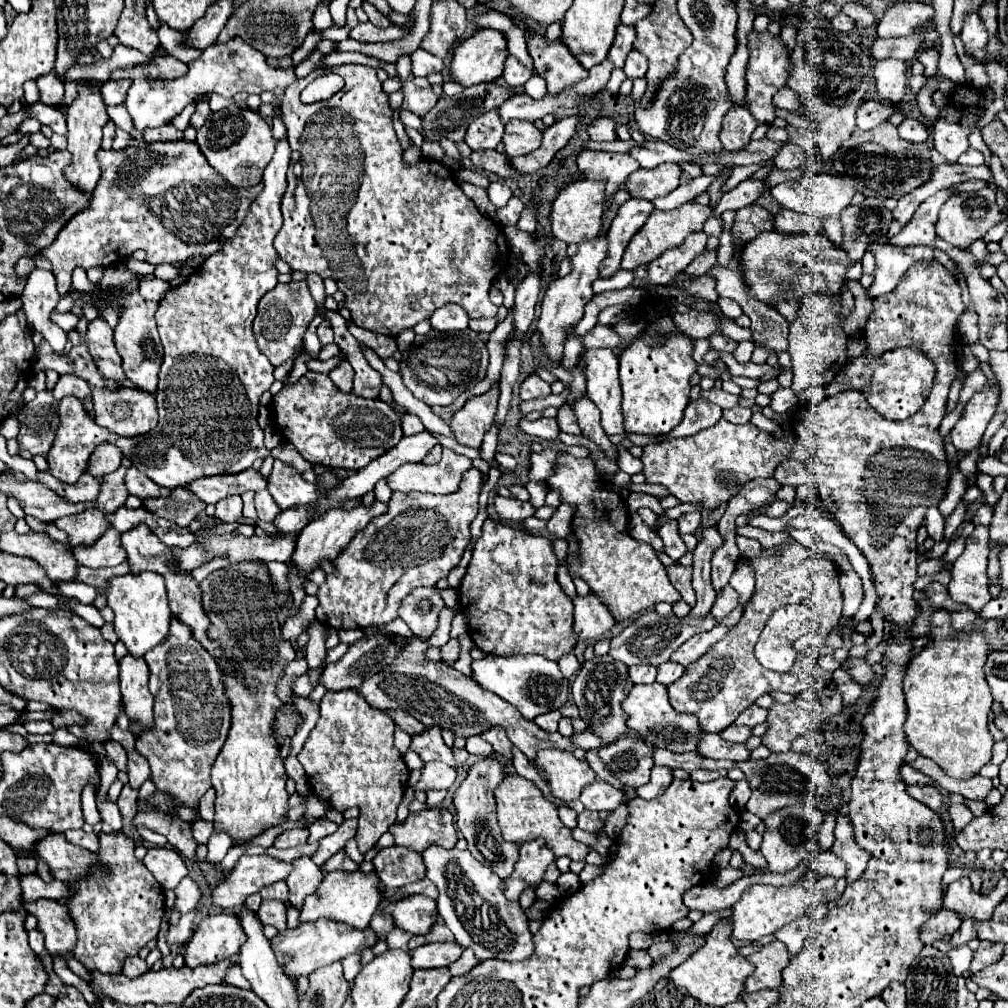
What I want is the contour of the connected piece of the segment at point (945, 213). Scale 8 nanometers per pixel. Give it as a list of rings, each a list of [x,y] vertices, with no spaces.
[[[988,187],[980,191],[980,195],[974,193],[958,193],[952,195],[940,209],[940,217],[936,223],[936,233],[940,239],[948,241],[950,245],[958,249],[970,249],[970,243],[976,239],[984,239],[984,235],[1002,221],[1002,209],[996,203],[996,193]]]

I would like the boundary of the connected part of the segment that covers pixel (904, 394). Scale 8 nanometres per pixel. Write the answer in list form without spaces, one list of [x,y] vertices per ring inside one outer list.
[[[894,347],[894,351],[886,351],[886,355],[880,355],[878,359],[870,359],[866,355],[856,357],[846,363],[842,373],[846,381],[844,389],[860,389],[880,415],[886,419],[906,419],[914,415],[928,399],[936,367],[918,349]]]

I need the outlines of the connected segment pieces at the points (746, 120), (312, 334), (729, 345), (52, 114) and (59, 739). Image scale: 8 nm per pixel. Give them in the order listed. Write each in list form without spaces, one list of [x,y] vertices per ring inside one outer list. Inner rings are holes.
[[[732,107],[730,115],[722,121],[722,131],[720,131],[720,141],[724,149],[728,151],[738,151],[744,149],[750,143],[752,131],[758,127],[758,121],[744,109],[744,107]]]
[[[316,315],[316,319],[314,319],[312,325],[310,325],[310,331],[306,331],[304,351],[306,351],[312,359],[318,359],[318,353],[320,353],[320,349],[322,349],[322,343],[320,343],[320,339],[318,339],[318,335],[316,335],[316,327],[322,323],[322,319],[324,319],[324,317]]]
[[[712,333],[708,337],[708,343],[710,343],[710,349],[714,351],[726,351],[726,353],[734,353],[734,349],[738,347],[738,343],[722,333]]]
[[[38,101],[38,103],[30,105],[28,113],[32,117],[36,117],[42,125],[49,126],[54,133],[59,135],[67,134],[66,116],[62,111],[58,111],[56,107],[48,107],[42,101]]]
[[[65,727],[58,728],[53,734],[54,742],[62,746],[77,746],[78,738],[68,732]]]

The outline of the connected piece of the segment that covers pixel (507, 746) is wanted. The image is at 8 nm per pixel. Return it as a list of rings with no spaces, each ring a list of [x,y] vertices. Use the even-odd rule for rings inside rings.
[[[494,727],[494,729],[486,731],[486,733],[482,733],[482,737],[492,743],[494,751],[496,751],[498,755],[502,755],[502,757],[508,759],[508,761],[514,759],[514,755],[512,755],[512,747],[514,747],[514,745],[508,741],[508,737],[506,737],[506,733],[504,733],[502,727]]]

